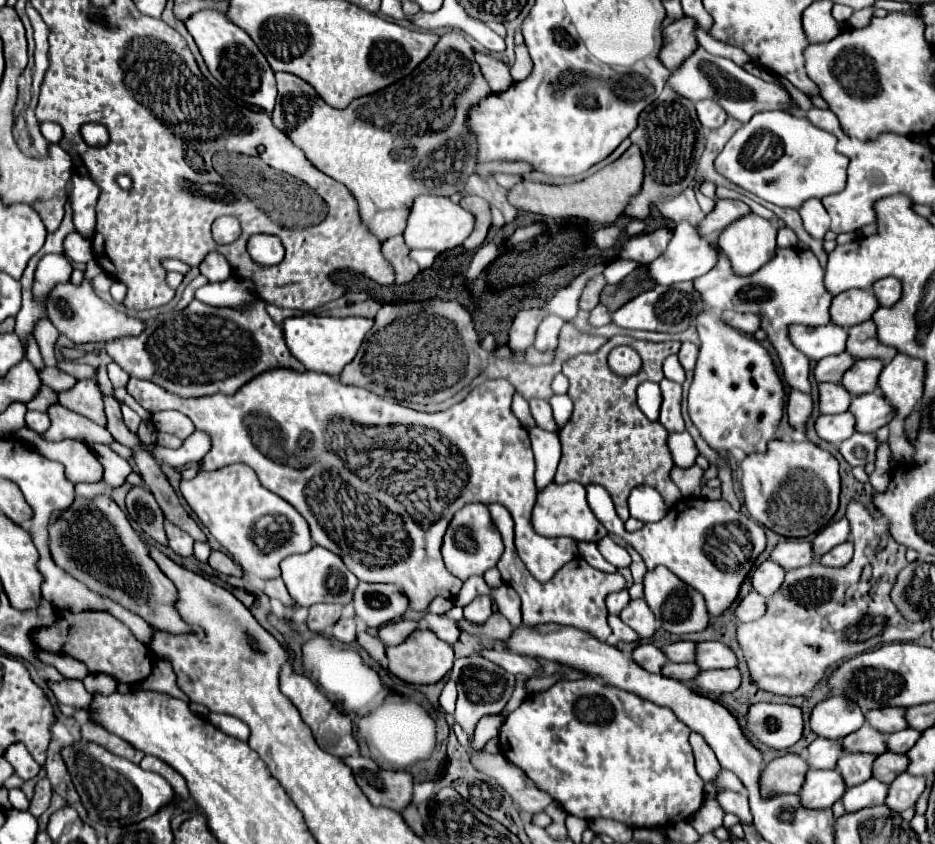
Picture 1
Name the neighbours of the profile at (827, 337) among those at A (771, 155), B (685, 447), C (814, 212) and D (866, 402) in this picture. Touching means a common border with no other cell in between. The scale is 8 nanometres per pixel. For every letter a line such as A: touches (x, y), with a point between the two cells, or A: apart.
A: apart
B: apart
C: apart
D: apart

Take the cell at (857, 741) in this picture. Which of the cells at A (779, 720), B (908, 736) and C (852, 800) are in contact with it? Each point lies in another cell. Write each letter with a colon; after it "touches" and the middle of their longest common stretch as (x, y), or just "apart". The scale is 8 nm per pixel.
A: apart
B: touches (886, 742)
C: apart

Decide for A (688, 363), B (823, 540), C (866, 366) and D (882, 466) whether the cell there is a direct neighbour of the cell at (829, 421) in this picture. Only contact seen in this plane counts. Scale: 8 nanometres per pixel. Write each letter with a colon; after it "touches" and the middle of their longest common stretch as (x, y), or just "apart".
A: apart
B: apart
C: apart
D: apart

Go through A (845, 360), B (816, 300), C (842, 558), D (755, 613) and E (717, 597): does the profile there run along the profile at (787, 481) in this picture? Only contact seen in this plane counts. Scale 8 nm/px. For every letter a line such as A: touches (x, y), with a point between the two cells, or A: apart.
A: apart
B: apart
C: apart
D: apart
E: touches (753, 519)

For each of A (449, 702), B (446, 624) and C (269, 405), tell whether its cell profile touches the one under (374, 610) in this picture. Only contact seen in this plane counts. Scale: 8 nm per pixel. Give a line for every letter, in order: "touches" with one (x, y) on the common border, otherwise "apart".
A: apart
B: apart
C: touches (393, 584)

